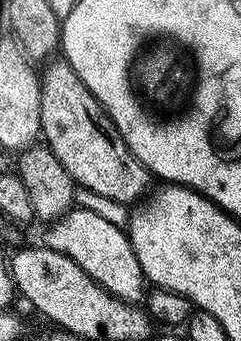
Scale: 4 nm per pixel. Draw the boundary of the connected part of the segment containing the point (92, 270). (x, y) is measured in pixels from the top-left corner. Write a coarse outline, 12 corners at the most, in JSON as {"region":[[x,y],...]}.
{"region":[[74,206],[45,247],[113,296],[139,303],[145,279],[127,231]]}

